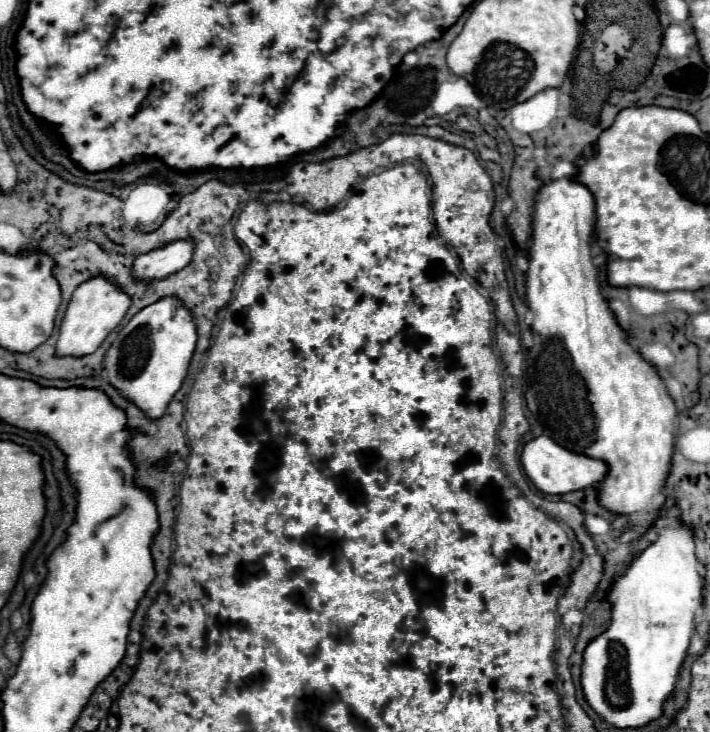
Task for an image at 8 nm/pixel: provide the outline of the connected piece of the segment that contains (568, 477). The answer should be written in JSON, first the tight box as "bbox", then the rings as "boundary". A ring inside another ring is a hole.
{"bbox":[521,435,607,495],"boundary":[[[545,435],[535,437],[523,445],[521,465],[525,467],[525,473],[533,481],[533,485],[547,495],[563,495],[569,491],[585,489],[585,487],[601,483],[603,477],[607,475],[607,465],[603,465],[603,461],[591,459],[587,455],[571,453],[569,449],[557,445],[553,439]]]}

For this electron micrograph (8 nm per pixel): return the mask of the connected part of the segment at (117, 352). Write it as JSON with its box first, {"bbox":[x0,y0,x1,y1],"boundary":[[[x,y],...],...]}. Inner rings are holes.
{"bbox":[103,297,197,419],"boundary":[[[165,297],[163,301],[141,309],[119,331],[103,359],[103,369],[107,371],[111,387],[115,387],[143,415],[149,419],[159,419],[187,375],[195,343],[197,333],[191,313],[187,313],[187,309],[183,309],[175,297]]]}

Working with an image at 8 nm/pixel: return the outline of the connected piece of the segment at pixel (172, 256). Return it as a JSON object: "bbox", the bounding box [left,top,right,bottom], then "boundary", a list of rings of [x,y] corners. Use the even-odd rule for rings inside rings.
{"bbox":[131,241,193,283],"boundary":[[[173,241],[163,249],[153,249],[151,253],[139,255],[131,267],[135,281],[151,283],[155,279],[165,279],[181,271],[193,255],[193,245],[189,241]]]}

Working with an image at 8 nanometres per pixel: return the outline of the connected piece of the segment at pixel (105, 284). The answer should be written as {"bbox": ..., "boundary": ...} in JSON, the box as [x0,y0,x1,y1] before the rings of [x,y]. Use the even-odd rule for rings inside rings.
{"bbox":[57,277,131,357],"boundary":[[[95,277],[95,281],[85,281],[75,289],[61,329],[59,329],[59,341],[57,341],[57,355],[59,357],[85,357],[95,353],[101,343],[107,339],[107,335],[121,323],[127,309],[131,305],[131,297],[123,297],[115,285],[111,285],[105,277]]]}

